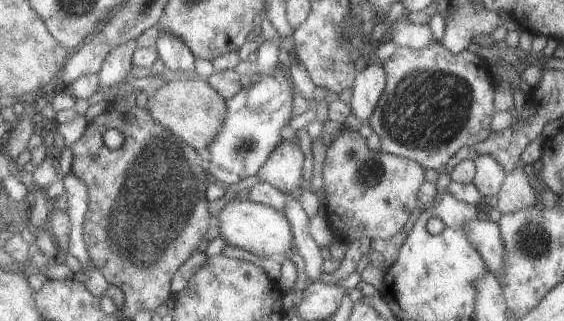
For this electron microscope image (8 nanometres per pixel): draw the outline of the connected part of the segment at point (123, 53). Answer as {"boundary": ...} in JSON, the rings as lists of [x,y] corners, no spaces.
{"boundary":[[[131,41],[129,45],[121,45],[117,51],[113,51],[107,57],[103,69],[97,73],[99,81],[101,81],[101,93],[127,81],[127,75],[129,75],[131,67],[135,65],[135,61],[133,61],[135,53],[137,53],[135,45],[137,45],[135,41]]]}

